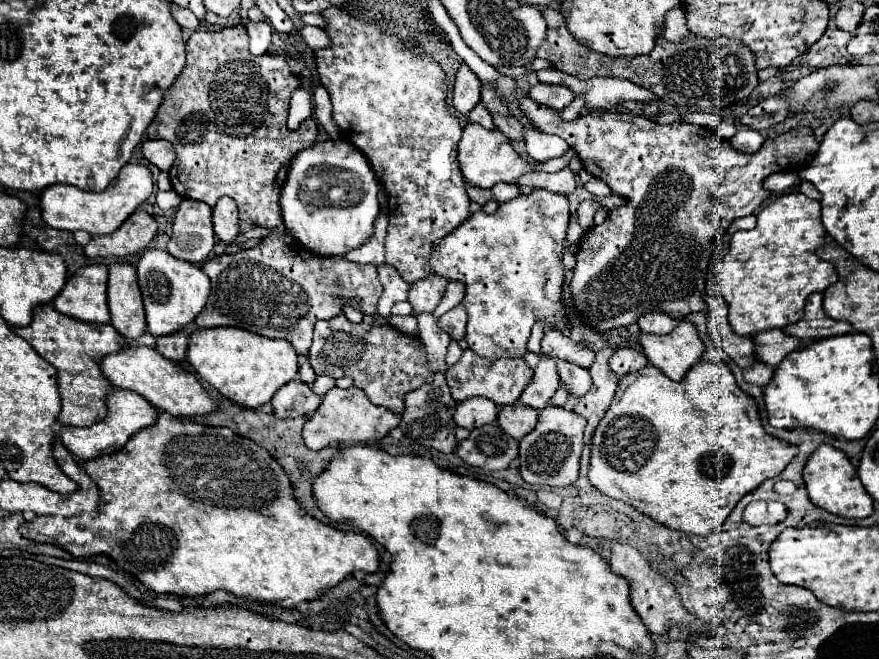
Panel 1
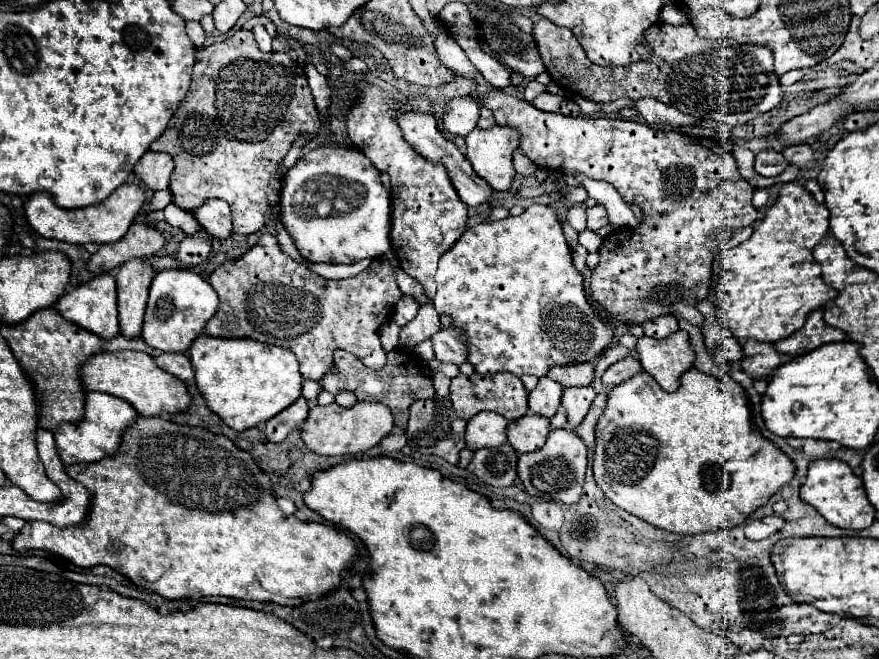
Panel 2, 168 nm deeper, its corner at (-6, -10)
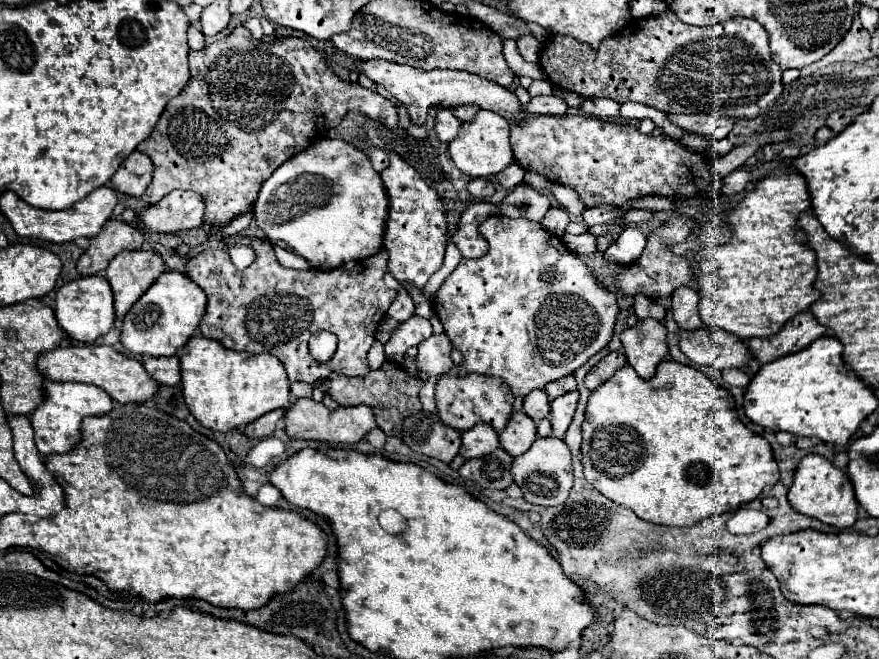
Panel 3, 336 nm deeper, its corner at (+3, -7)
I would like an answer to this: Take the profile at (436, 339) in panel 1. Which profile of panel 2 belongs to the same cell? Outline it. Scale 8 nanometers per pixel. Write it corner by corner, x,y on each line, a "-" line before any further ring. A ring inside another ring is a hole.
435,373
433,375
433,387
435,387
435,393
437,397
449,397
449,385
451,385
451,379
443,373

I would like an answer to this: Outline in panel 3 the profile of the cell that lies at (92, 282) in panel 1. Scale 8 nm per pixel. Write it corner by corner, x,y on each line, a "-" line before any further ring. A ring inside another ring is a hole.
84,276
64,284
56,292
54,314
60,328
76,342
94,342
98,336
104,336
116,320
114,298
108,280
104,276

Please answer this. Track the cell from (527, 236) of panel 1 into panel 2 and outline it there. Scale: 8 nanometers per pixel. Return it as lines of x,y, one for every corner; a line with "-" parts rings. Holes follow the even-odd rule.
531,205
525,209
523,215
519,217
505,217
501,221
483,221
483,223
477,223
473,227
469,227
461,239
453,245
451,251
443,253
443,257
439,259
439,267
437,267
437,295
433,299
435,303
435,309
439,315
447,313
453,317
453,323
463,327
467,337
469,337
469,361
473,363
475,371
481,373
481,375
489,375
489,373
497,373
497,371
509,371
517,377
529,373
529,375
535,375
535,377
543,377
547,375
547,371
553,367
553,365
565,365
565,363
585,363
585,361
591,361
593,357
597,357
613,339
613,329
609,325
605,325
597,315
595,311
591,309
591,305
587,303
587,297
585,297
585,291
583,291
583,279
581,275
575,271
573,267
573,261
571,261
571,247
567,245
567,239
563,235
563,227
561,227
561,219
557,215
557,211
549,205

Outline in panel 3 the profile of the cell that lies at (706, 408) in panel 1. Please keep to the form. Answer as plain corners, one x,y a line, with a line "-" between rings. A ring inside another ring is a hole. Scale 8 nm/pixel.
662,360
658,364
658,370
652,378
644,380
636,374
636,370
632,370
630,366
624,366
622,370
618,370
610,380
606,380
600,388
596,388
590,398
588,398
588,406
586,406
586,420
582,424
582,466
584,466
584,476
586,480
596,486
608,500
630,508
638,518
652,522
652,524
664,524
664,526
694,526
704,518
710,516
718,516
718,514
726,514
732,512
736,506
754,500
766,486
774,486
780,478
778,474
778,464
772,456
772,448
768,444
766,438
754,434
752,430
748,430
736,416
734,408
730,406
730,396
724,388
716,386
710,382
710,378
706,374
702,374
700,370
692,368
692,366
684,366
678,364
674,360

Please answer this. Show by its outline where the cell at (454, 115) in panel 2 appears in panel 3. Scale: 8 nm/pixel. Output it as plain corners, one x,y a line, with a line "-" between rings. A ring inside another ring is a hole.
438,110
434,128
436,128
436,134
442,142
452,142
458,136
458,126
460,124
462,122
454,116
452,110

